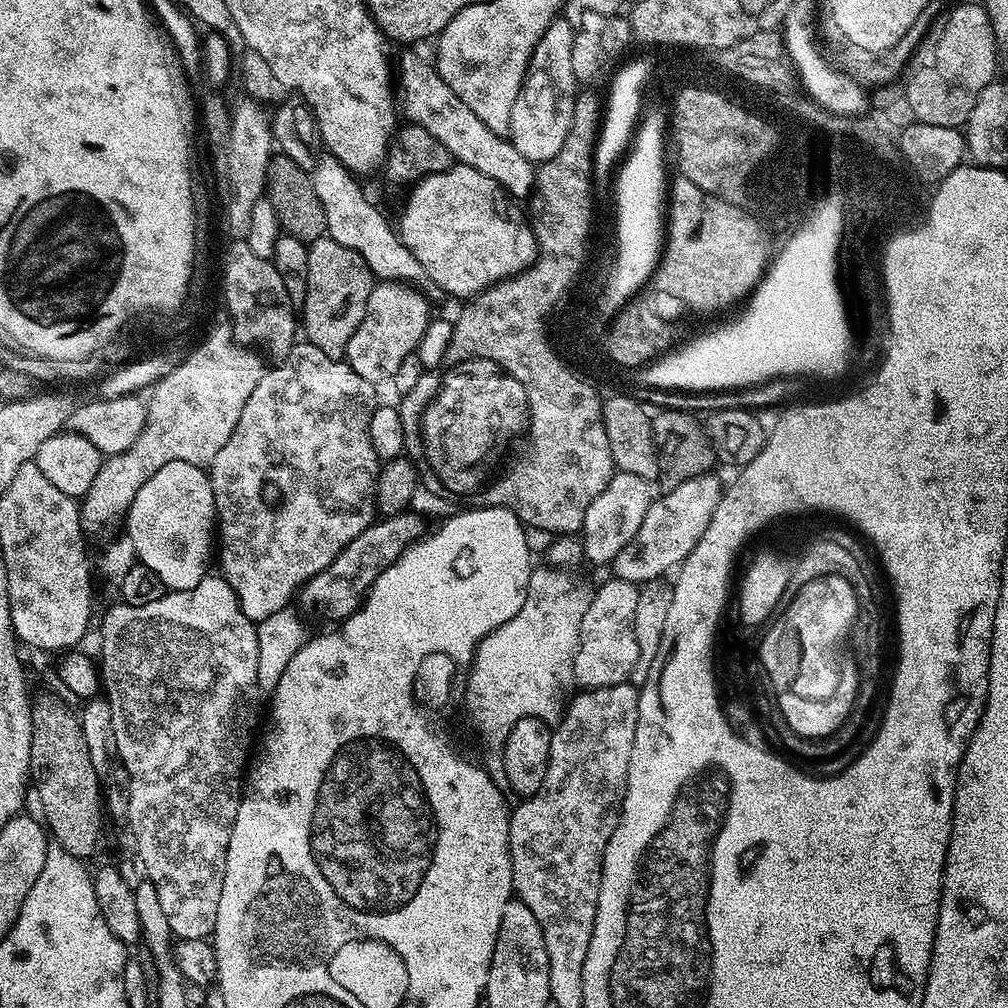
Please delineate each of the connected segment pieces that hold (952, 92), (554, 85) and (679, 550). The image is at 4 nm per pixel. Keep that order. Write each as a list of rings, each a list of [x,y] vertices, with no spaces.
[[[983,3],[960,4],[945,16],[932,20],[927,35],[912,55],[912,73],[906,81],[909,106],[915,119],[922,124],[947,128],[967,125],[978,94],[997,79],[996,47],[998,41]]]
[[[557,18],[542,34],[538,46],[534,46],[532,61],[524,76],[524,85],[518,98],[514,98],[514,110],[510,114],[508,136],[512,144],[533,166],[545,164],[566,142],[570,122],[574,118],[574,102],[578,95],[578,85],[570,63],[570,53],[574,46],[573,21]]]
[[[705,474],[695,476],[677,488],[667,489],[663,495],[668,504],[663,504],[658,498],[651,501],[646,516],[638,527],[637,536],[611,562],[611,570],[616,571],[613,572],[615,579],[645,586],[644,584],[666,575],[668,571],[671,573],[683,564],[684,559],[694,550],[696,541],[702,538],[702,534],[706,534],[706,526],[710,526],[712,515],[720,501],[722,487],[720,488],[716,474]]]

